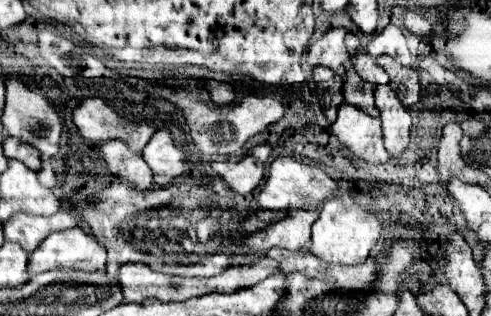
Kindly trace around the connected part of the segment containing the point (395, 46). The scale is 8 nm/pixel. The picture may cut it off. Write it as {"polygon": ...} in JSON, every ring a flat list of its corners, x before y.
{"polygon":[[388,26,384,32,374,34,370,44,366,46,366,50,372,56,380,56,380,54,390,54,394,56,398,62,404,60,404,66,408,66,408,48,406,48,406,38,398,34,396,26]]}

